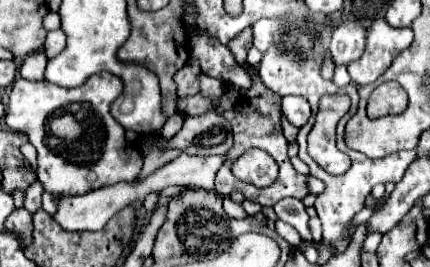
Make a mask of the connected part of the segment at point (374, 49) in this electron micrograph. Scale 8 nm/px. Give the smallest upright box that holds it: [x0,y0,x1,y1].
[348,19,414,85]

